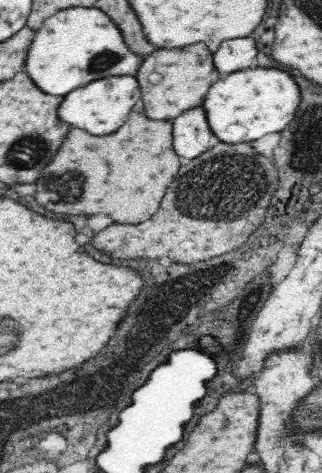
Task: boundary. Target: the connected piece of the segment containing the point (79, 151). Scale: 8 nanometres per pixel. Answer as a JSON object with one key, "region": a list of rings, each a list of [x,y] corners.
{"region":[[[136,104],[126,124],[112,136],[88,136],[72,128],[36,180],[34,198],[50,214],[106,214],[114,224],[142,224],[156,214],[178,168],[178,156],[172,150],[172,124],[148,120],[144,106]]]}

